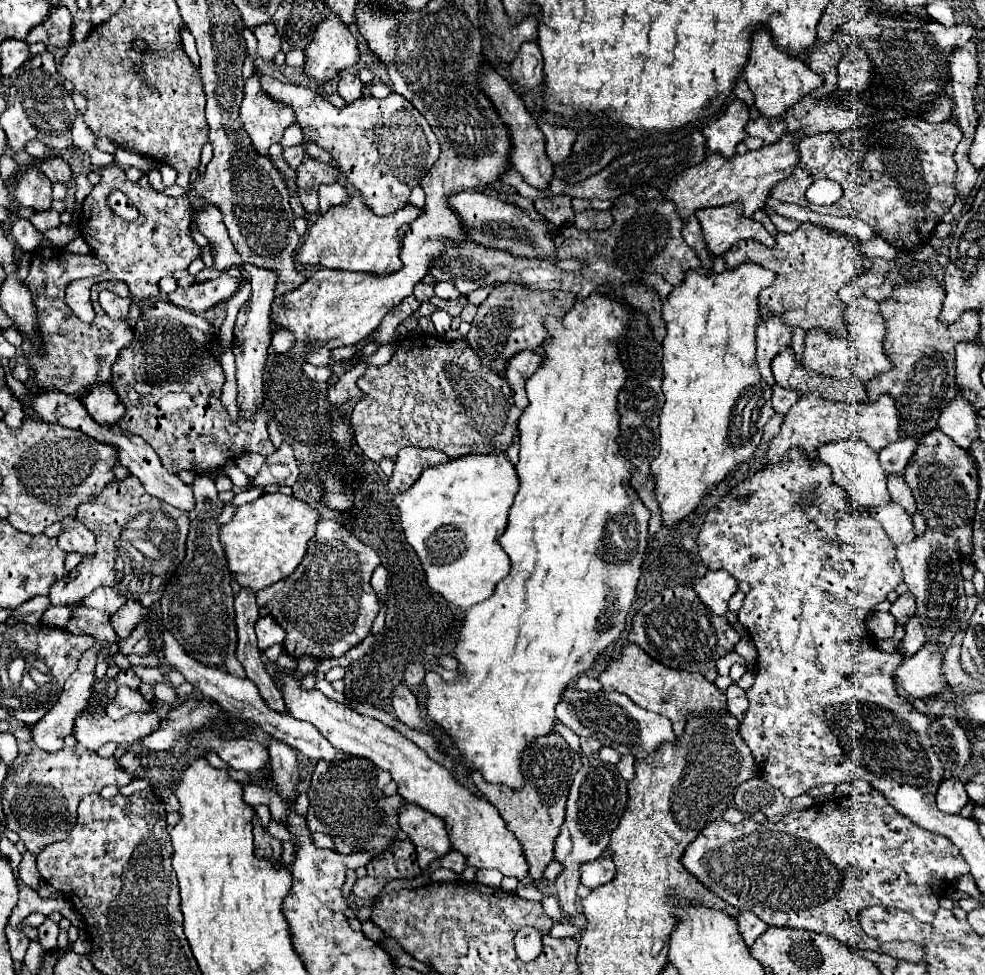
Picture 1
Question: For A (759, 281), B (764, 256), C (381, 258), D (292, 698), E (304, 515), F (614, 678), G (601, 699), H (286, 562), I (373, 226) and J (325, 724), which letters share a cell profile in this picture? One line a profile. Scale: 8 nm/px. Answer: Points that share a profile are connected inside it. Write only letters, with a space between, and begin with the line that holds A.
A
B
C I
D J
E H
F
G

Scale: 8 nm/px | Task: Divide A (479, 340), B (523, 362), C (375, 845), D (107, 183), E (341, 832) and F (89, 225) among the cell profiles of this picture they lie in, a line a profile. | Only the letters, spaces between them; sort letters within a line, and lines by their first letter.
A
B
C E
D F

